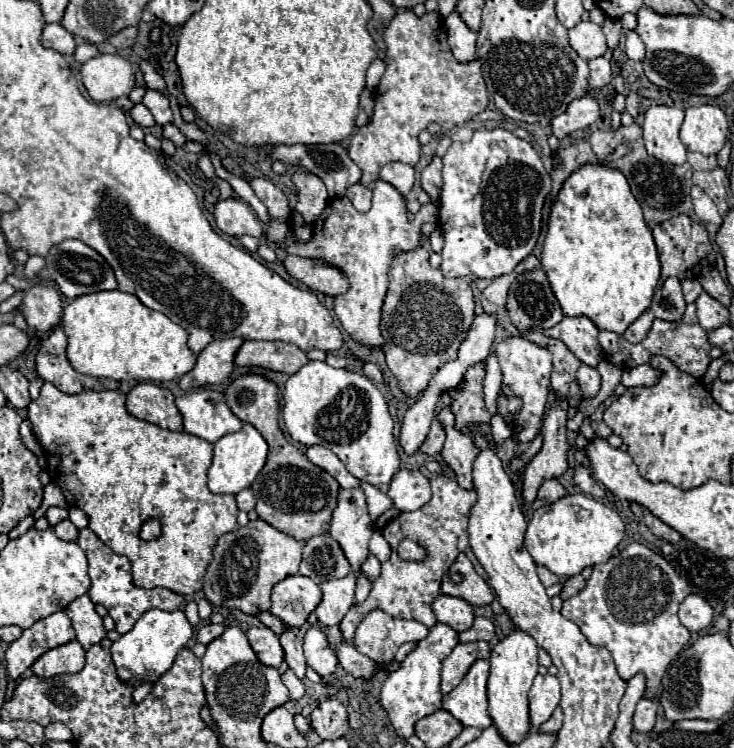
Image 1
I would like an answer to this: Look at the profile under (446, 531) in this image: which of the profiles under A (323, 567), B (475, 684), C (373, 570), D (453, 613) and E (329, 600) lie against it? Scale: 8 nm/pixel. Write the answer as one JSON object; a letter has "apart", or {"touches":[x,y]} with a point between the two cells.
{"A":"apart","B":"apart","C":{"touches":[379,572]},"D":{"touches":[432,609]},"E":{"touches":[347,612]}}

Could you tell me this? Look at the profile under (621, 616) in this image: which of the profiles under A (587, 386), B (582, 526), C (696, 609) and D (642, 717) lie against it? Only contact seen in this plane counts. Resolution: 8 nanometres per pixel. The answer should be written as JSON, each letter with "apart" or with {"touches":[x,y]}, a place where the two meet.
{"A":"apart","B":{"touches":[606,561]},"C":{"touches":[678,615]},"D":{"touches":[649,698]}}

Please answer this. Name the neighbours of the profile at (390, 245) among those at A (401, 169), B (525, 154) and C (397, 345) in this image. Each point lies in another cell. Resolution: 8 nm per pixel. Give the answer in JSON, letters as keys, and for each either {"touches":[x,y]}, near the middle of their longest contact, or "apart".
{"A":{"touches":[392,186]},"B":{"touches":[438,213]},"C":{"touches":[386,291]}}

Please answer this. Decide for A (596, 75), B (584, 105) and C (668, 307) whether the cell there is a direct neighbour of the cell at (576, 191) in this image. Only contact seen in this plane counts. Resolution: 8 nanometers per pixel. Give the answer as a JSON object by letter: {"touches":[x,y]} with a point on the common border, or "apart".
{"A":"apart","B":"apart","C":{"touches":[652,297]}}

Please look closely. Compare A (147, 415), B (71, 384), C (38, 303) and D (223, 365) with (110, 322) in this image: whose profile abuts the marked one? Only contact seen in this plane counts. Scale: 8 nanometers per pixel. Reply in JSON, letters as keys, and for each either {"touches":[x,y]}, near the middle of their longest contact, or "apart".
{"A":{"touches":[150,381]},"B":{"touches":[77,370]},"C":{"touches":[61,316]},"D":{"touches":[190,369]}}

